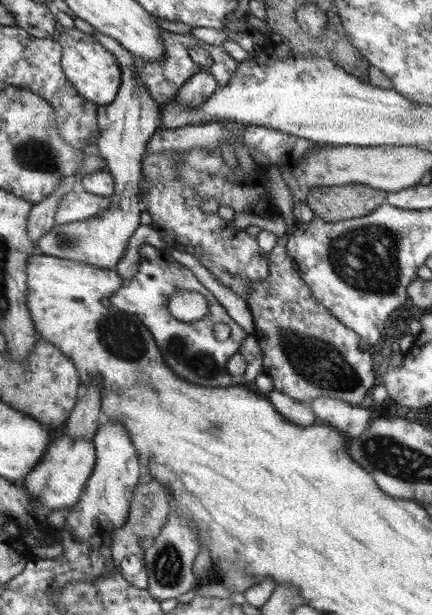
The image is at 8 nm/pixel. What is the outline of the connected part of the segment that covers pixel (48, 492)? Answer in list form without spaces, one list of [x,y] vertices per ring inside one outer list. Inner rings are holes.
[[[64,435],[61,439],[55,439],[49,445],[45,457],[36,465],[32,473],[25,476],[25,481],[20,485],[31,493],[36,501],[47,509],[48,512],[53,510],[68,509],[80,501],[84,493],[84,488],[91,479],[93,468],[96,467],[96,448],[93,441],[77,437],[73,439]]]

